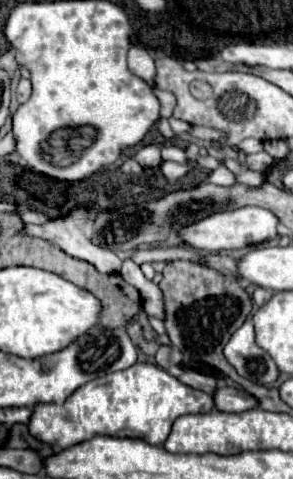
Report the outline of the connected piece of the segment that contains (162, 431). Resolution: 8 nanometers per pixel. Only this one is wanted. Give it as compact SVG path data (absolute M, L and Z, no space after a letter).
M135 363L129 369L115 371L111 375L81 385L61 405L57 403L35 405L27 427L33 437L51 447L57 447L59 451L75 443L87 441L95 435L137 437L147 441L149 445L163 445L177 417L187 413L209 413L213 409L213 401L215 409L227 413L241 413L251 407L257 407L257 399L247 395L243 389L221 385L211 397L203 391L183 387L173 375L169 375L157 365Z

